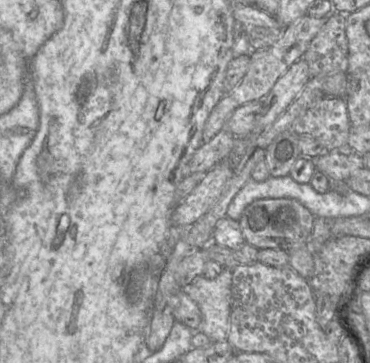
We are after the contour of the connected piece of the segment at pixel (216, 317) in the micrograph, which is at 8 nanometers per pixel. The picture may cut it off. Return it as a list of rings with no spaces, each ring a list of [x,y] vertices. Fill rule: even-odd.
[[[223,268],[214,279],[199,276],[182,287],[182,291],[197,303],[202,313],[199,329],[193,331],[201,331],[212,342],[225,341],[229,334],[231,270]]]

